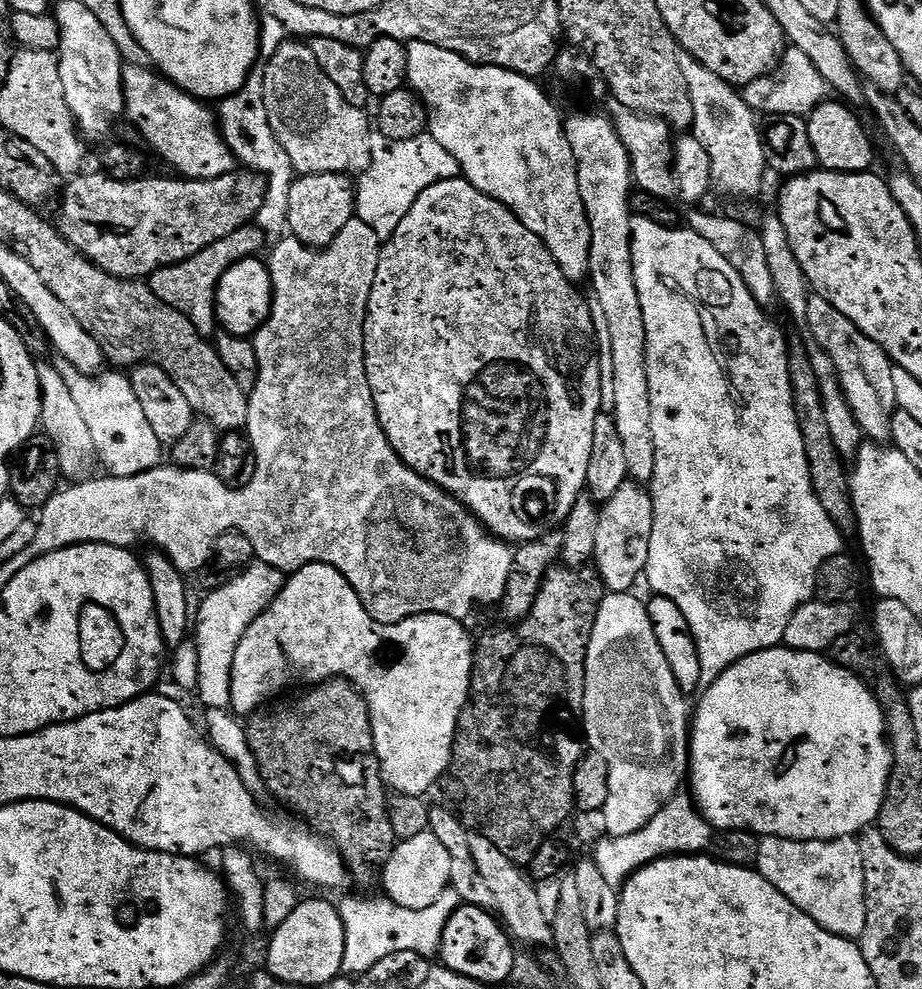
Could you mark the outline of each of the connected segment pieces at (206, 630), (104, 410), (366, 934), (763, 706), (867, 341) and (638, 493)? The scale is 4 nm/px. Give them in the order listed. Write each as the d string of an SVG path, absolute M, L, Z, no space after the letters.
M253 562L237 571L227 582L213 587L212 593L201 602L200 613L194 616L194 639L198 650L198 686L195 695L200 696L205 709L228 708L231 705L230 682L238 642L242 642L242 634L250 630L250 626L270 607L274 598L278 598L285 579L285 573L274 566Z
M57 357L54 365L70 389L91 431L99 463L109 475L133 477L134 474L145 473L161 465L164 445L158 442L158 436L151 429L143 413L142 402L135 397L132 379L127 373L108 370L112 372L105 371L95 376L78 370L62 357Z
M451 886L442 894L438 894L434 906L426 906L426 910L417 912L400 908L387 898L379 899L360 901L352 896L349 900L339 901L340 917L346 930L345 973L366 973L375 964L382 962L382 958L399 952L417 952L422 958L435 957L440 951L446 922L462 904Z
M787 646L767 648L750 654L730 666L710 687L703 689L700 705L695 705L690 720L690 795L700 815L720 832L752 832L757 838L773 836L787 840L843 840L855 837L875 825L884 809L888 779L892 773L892 747L888 744L888 728L884 725L884 709L861 677L850 674L818 652L799 652Z
M815 294L808 298L808 319L806 327L812 331L812 336L817 340L819 351L834 362L836 374L840 381L840 387L844 390L844 395L848 397L848 405L852 407L852 413L856 415L856 420L860 423L863 435L872 442L884 442L889 439L890 427L892 424L892 414L897 411L898 405L894 394L894 374L893 363L888 359L888 355L850 318L846 318L826 298Z
M629 482L622 485L618 494L614 494L614 498L603 501L600 509L598 542L594 545L594 567L609 593L632 592L635 589L636 579L644 576L644 567L650 558L650 534L653 530L654 502L651 491L647 487Z

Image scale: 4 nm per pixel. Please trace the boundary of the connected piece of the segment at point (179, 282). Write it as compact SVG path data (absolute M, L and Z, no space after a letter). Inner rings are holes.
M242 227L234 234L214 242L206 250L194 254L194 258L153 272L150 277L152 293L162 302L166 302L166 306L186 314L186 318L190 318L190 322L194 322L194 326L204 337L215 337L218 332L216 288L220 284L222 274L240 260L251 260L260 254L264 248L264 240L266 241L265 233L261 232L259 227Z

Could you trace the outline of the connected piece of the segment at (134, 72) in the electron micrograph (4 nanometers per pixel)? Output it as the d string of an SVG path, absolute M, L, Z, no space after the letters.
M128 64L124 69L124 110L127 119L132 119L132 124L138 131L144 135L144 140L169 164L172 168L177 168L181 177L189 180L213 180L222 178L230 174L237 167L238 161L232 155L225 142L223 134L220 132L218 116L215 111L212 112L207 103L201 102L194 96L189 96L161 76L159 72L151 70L149 67L138 64Z

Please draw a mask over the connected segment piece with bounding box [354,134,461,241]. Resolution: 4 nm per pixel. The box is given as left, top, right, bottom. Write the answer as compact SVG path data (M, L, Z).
M373 134L370 138L370 166L359 177L358 183L355 185L356 194L356 215L355 219L366 222L366 226L370 226L370 230L374 230L374 234L378 234L381 241L389 240L394 234L394 230L398 230L398 222L402 222L402 218L406 218L406 214L410 214L410 206L414 206L414 202L418 198L418 194L422 194L422 190L426 190L430 186L434 186L443 180L454 180L461 175L461 170L456 159L452 154L442 150L442 146L438 146L438 142L433 136L427 134L423 136L415 136L409 140L391 140L379 134Z

